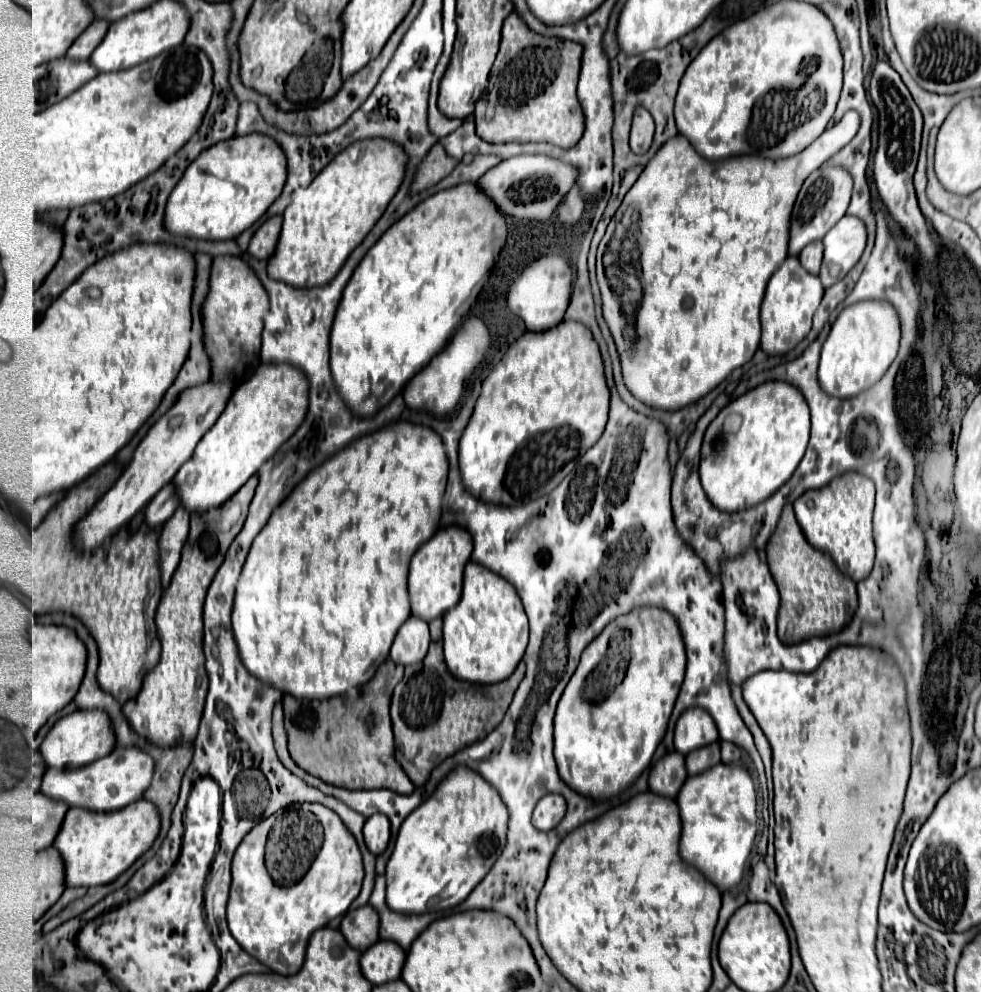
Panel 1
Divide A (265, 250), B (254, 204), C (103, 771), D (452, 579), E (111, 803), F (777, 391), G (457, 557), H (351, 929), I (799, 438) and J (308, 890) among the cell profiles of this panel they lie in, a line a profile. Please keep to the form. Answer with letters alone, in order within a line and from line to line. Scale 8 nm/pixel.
A
B
C E
D G
F I
H
J

